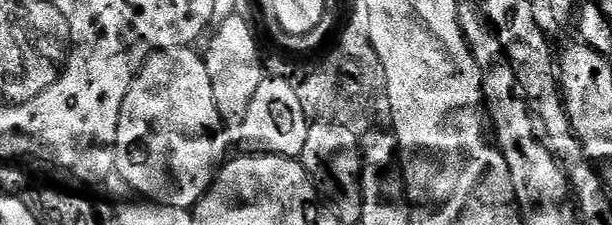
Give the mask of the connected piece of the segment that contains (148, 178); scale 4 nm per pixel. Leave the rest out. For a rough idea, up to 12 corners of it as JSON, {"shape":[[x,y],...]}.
{"shape":[[153,52],[118,118],[115,175],[195,209],[229,129],[203,55]]}

